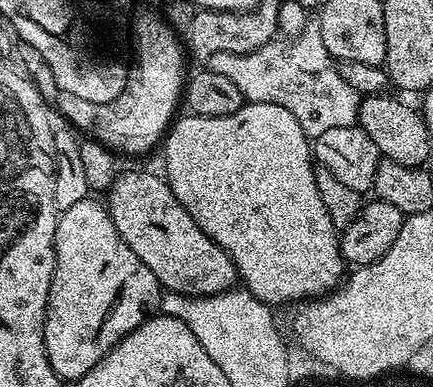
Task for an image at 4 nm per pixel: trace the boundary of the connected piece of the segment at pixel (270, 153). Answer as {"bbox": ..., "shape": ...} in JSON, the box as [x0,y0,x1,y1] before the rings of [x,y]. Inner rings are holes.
{"bbox":[163,102,347,305],"shape":[[[246,102],[245,106],[235,113],[223,117],[203,117],[192,113],[186,116],[186,119],[178,118],[170,126],[163,140],[163,148],[165,147],[163,178],[168,183],[171,193],[175,193],[179,205],[183,205],[187,213],[191,213],[195,225],[199,225],[199,229],[203,229],[203,233],[207,233],[207,237],[211,237],[211,241],[215,241],[215,245],[222,247],[231,257],[237,270],[237,278],[243,284],[244,290],[250,291],[259,301],[270,305],[278,305],[277,303],[297,305],[314,297],[328,295],[342,282],[347,264],[341,255],[339,229],[331,221],[327,208],[323,206],[323,200],[319,198],[319,185],[315,185],[315,160],[310,136],[305,134],[299,121],[295,121],[292,113],[287,113],[287,109],[283,109],[283,105],[278,103]]]}

